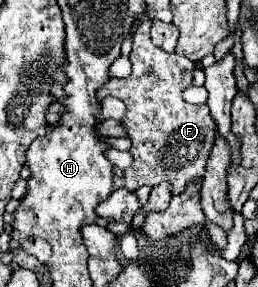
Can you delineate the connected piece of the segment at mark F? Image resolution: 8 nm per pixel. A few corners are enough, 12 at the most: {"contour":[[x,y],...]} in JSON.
{"contour":[[133,36],[125,188],[205,172],[217,124],[183,100],[195,64]]}

